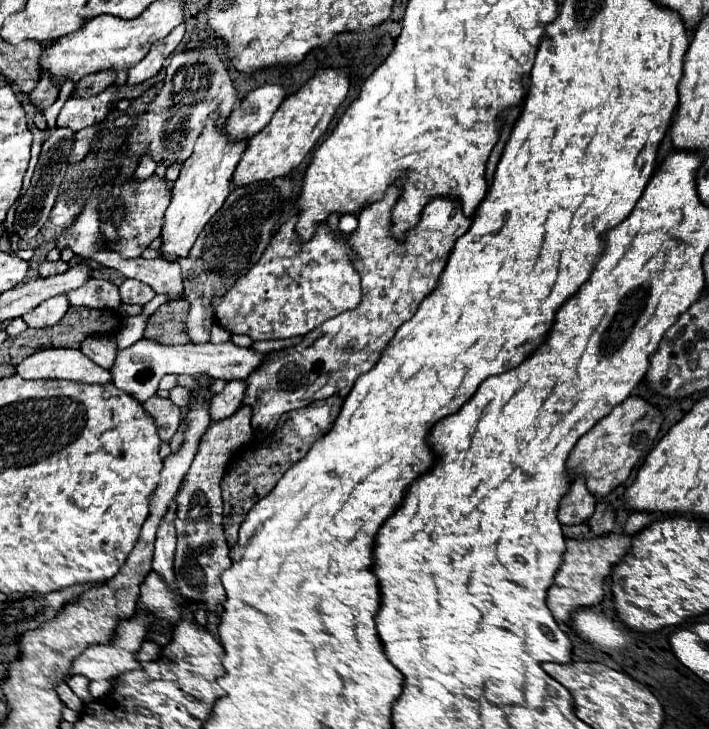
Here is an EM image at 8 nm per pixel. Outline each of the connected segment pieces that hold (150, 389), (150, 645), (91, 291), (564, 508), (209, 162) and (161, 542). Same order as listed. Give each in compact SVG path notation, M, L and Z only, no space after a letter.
M141 338L133 346L125 350L117 350L117 358L111 366L113 384L139 402L145 402L157 392L157 384L165 374L205 374L209 378L221 378L225 382L245 380L263 360L265 354L257 354L251 348L239 348L233 342L223 344L183 344L183 346L167 346L161 342L153 342L149 338Z
M145 640L143 646L141 646L141 650L139 650L139 654L137 654L137 658L141 662L151 662L151 660L157 660L159 654L161 654L161 646L157 646L151 640Z
M89 278L81 288L67 292L67 300L71 306L101 308L101 310L117 310L121 306L119 288L109 280L97 280L97 278Z
M579 478L571 482L571 488L563 496L557 510L557 518L563 526L575 526L589 520L593 510L595 510L595 498L591 492L587 492L583 478Z
M213 120L207 122L201 136L197 138L193 156L183 164L181 174L173 186L171 204L165 210L165 218L163 218L163 232L161 232L163 244L159 248L161 258L175 262L179 260L179 256L185 258L189 254L199 232L205 228L205 224L213 218L213 214L223 206L225 198L229 196L233 188L231 176L245 150L245 144L247 144L245 140L231 142L229 138L225 138L225 130L213 126Z
M173 500L167 508L167 514L161 520L159 530L157 530L153 570L157 574L163 574L163 578L167 578L167 584L177 592L175 574L173 574L173 554L175 554L175 542L177 542L177 534L175 534L175 526L173 526L175 512L177 512L177 502Z

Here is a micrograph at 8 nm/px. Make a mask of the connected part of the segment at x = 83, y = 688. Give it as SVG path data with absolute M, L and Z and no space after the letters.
M71 676L66 683L77 694L79 700L83 700L85 704L93 700L93 696L87 694L87 678L83 678L83 676Z

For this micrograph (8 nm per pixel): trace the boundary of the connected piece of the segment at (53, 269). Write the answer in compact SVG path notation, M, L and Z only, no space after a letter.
M57 260L57 262L41 262L39 264L39 276L41 278L49 278L55 274L63 274L65 272L65 262Z

